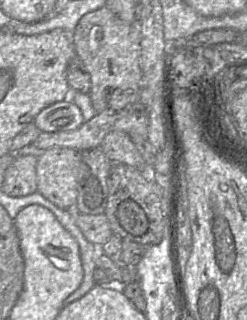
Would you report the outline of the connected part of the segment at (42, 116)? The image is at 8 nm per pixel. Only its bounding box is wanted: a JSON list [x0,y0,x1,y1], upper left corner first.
[33,100,84,133]

